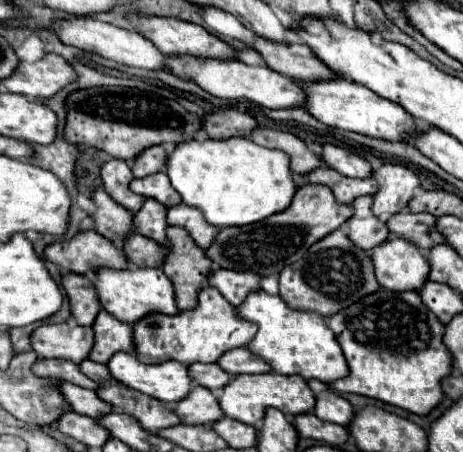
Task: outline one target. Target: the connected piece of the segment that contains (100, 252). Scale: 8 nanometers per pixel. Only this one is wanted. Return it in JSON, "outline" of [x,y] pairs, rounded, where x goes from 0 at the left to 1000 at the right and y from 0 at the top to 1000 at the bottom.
{"outline":[[[197,507],[171,511],[153,533],[114,533],[97,546],[93,560],[97,573],[127,586],[136,600],[175,608],[210,591],[240,595],[274,591],[266,555]]]}

